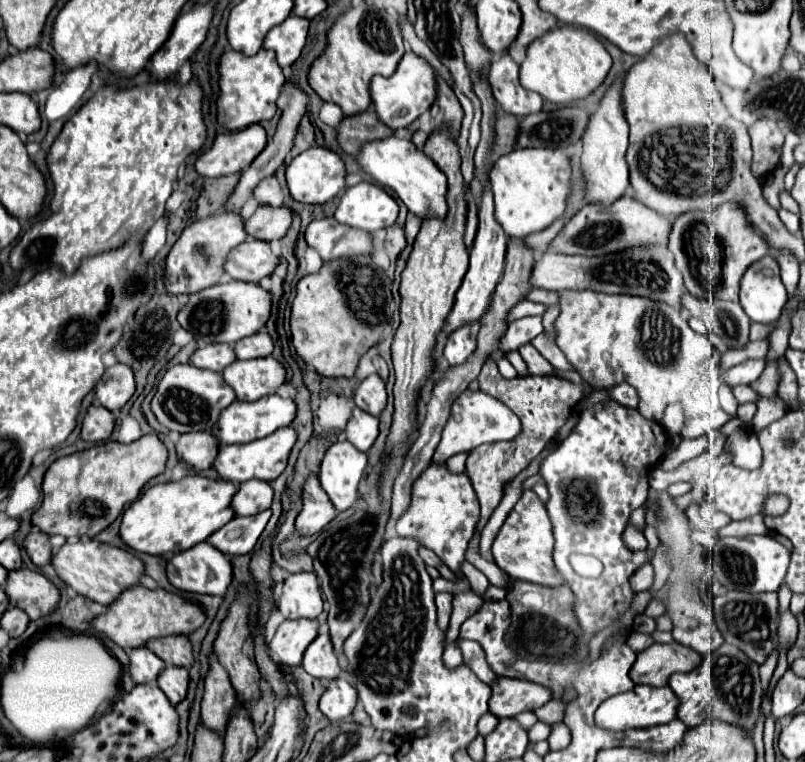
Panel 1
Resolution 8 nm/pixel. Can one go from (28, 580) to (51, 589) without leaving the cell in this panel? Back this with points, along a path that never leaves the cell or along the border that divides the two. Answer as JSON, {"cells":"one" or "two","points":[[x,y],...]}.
{"cells":"one","points":[[40,582]]}

